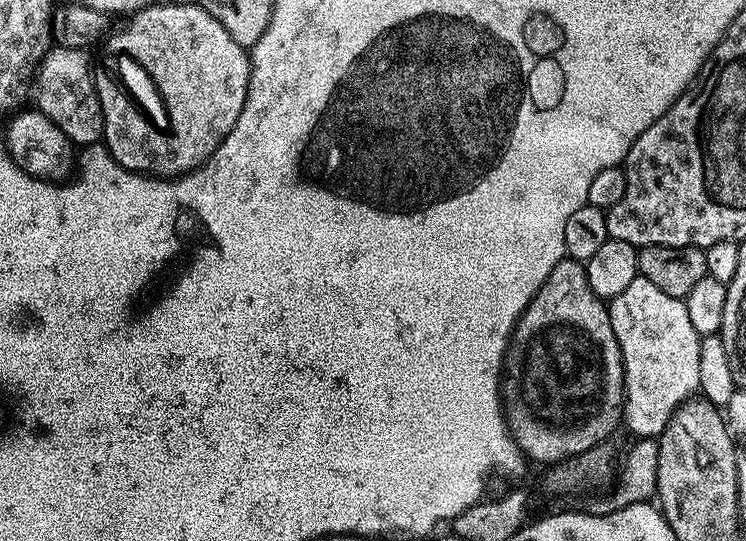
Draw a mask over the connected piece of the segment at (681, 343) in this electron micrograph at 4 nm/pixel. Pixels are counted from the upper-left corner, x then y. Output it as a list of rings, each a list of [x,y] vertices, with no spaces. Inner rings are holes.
[[[637,275],[622,294],[618,294],[607,305],[610,326],[614,326],[614,338],[618,338],[618,346],[624,363],[624,407],[622,424],[629,428],[636,438],[658,438],[666,430],[678,409],[689,398],[697,395],[698,354],[702,337],[696,333],[690,322],[690,314],[686,314],[683,300],[670,298],[663,290],[658,290],[650,278]]]

